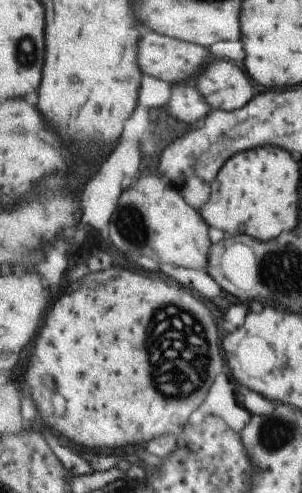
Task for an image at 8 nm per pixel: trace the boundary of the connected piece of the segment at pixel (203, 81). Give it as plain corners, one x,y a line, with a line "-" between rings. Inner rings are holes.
213,58
203,67
193,83
213,111
241,109
255,95
253,81
247,77
247,73
239,64
225,59

